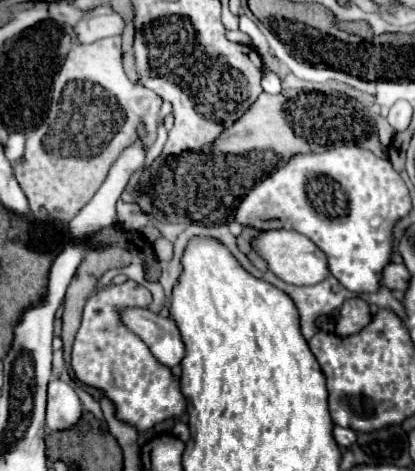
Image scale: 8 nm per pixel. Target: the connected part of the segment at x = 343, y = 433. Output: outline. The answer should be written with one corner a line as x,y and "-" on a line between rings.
334,427
334,439
340,447
350,447
356,441
356,431
344,429
344,427

